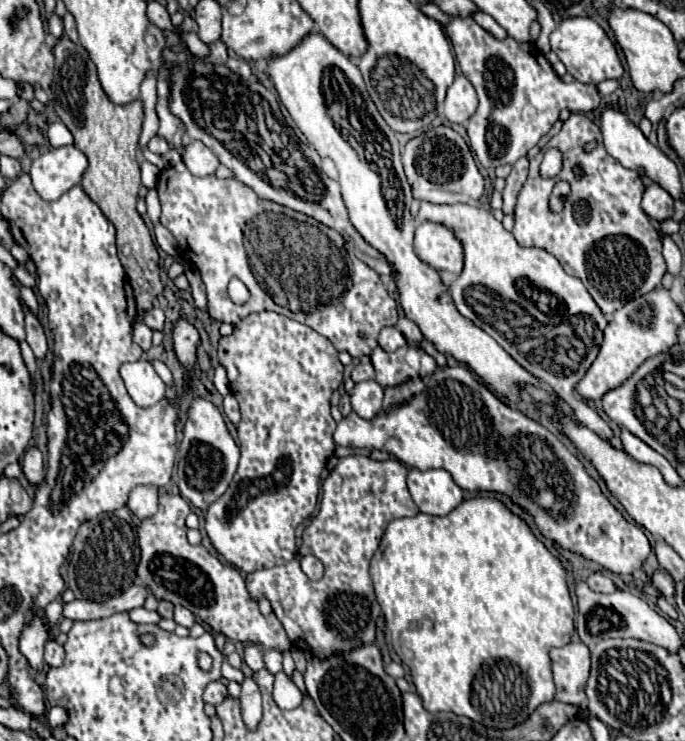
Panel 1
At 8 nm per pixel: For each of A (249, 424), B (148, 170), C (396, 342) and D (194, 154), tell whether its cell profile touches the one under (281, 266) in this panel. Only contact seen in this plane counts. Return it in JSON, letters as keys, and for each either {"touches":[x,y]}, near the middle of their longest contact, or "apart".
{"A":{"touches":[296,321]},"B":{"touches":[157,179]},"C":{"touches":[380,330]},"D":{"touches":[193,173]}}

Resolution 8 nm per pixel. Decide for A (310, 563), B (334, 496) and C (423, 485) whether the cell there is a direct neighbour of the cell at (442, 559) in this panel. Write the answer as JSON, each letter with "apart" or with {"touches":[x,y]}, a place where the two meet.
{"A":"apart","B":{"touches":[374,553]},"C":{"touches":[441,515]}}

